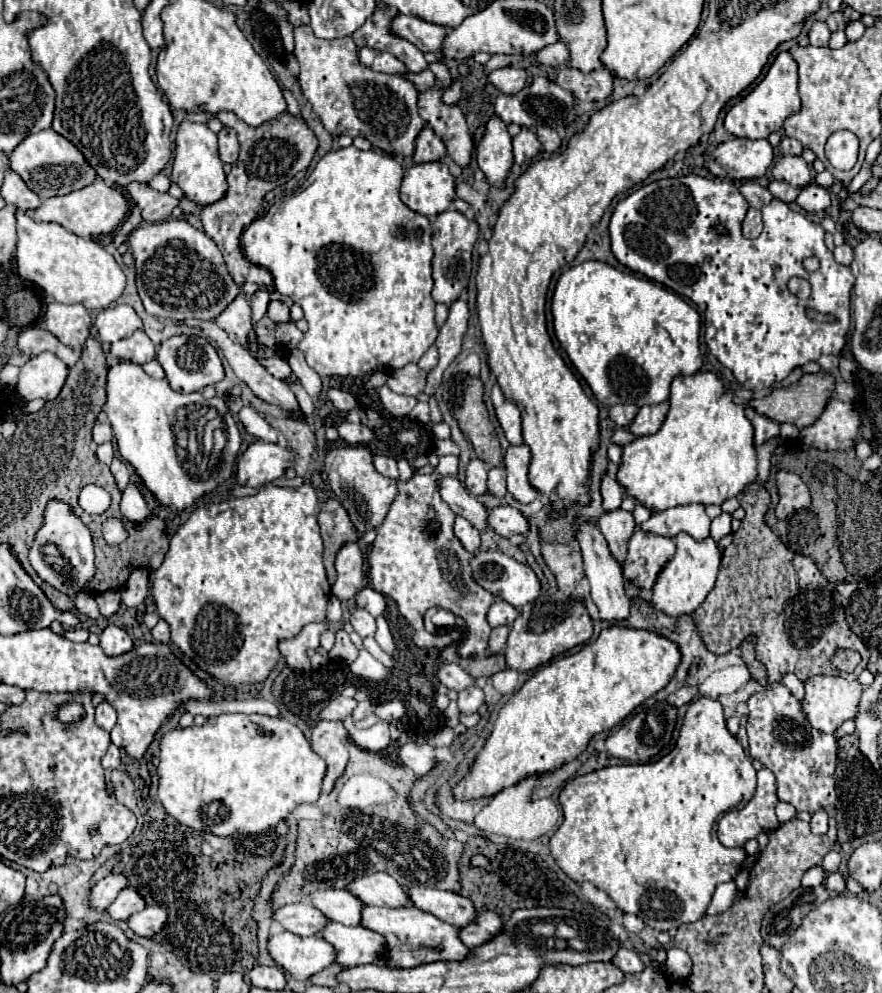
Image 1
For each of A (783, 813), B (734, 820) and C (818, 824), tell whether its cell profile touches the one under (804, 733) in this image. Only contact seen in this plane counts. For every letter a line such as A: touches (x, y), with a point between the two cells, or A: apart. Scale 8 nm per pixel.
A: touches (789, 804)
B: touches (774, 782)
C: touches (819, 808)

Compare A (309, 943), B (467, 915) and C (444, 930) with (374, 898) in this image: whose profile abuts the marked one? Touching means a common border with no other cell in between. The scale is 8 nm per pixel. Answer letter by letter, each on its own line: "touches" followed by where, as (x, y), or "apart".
A: apart
B: touches (407, 895)
C: touches (385, 906)

